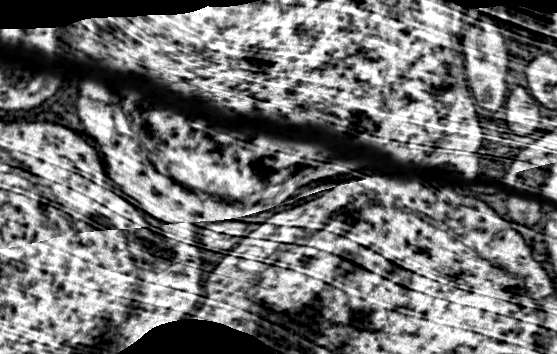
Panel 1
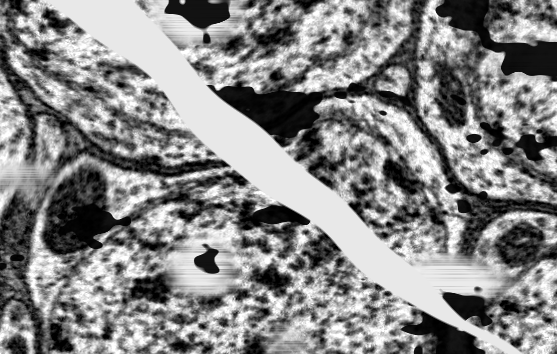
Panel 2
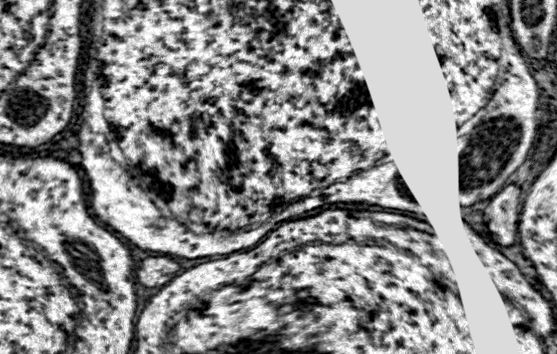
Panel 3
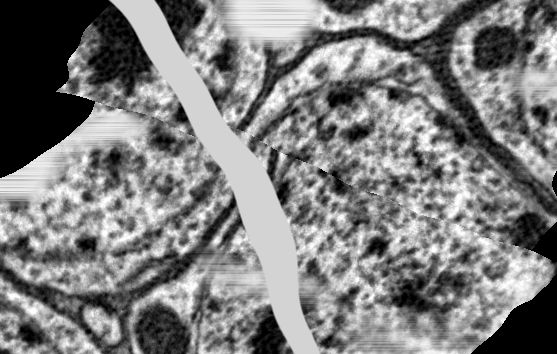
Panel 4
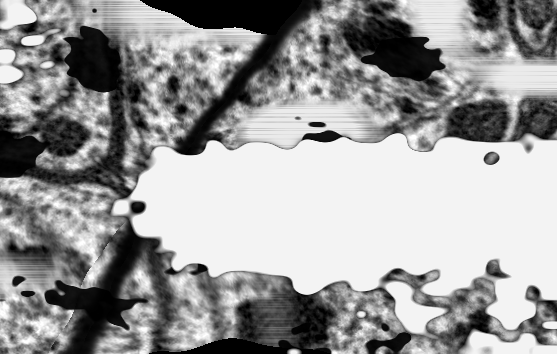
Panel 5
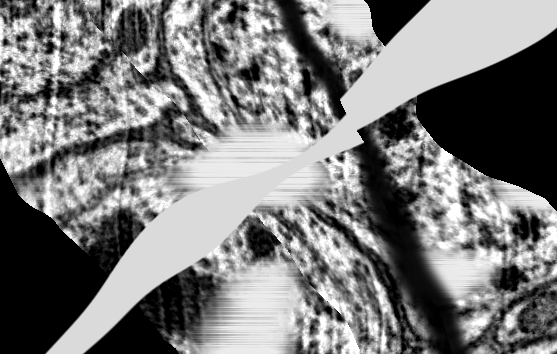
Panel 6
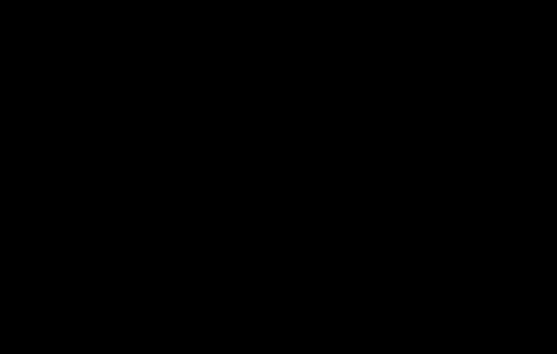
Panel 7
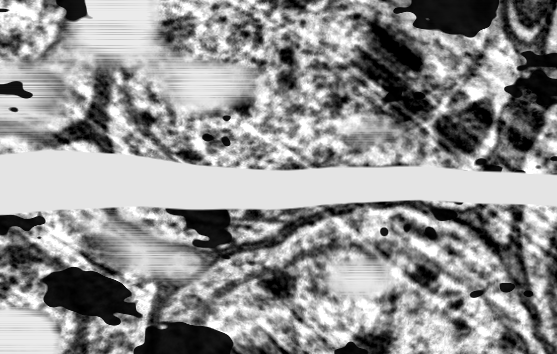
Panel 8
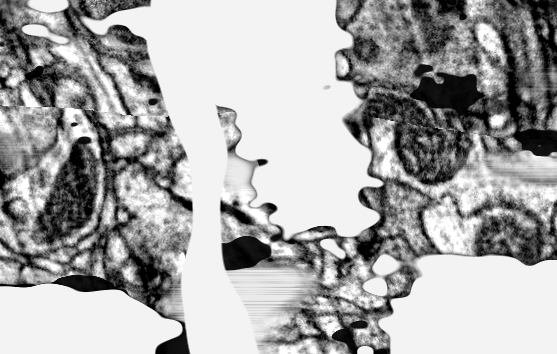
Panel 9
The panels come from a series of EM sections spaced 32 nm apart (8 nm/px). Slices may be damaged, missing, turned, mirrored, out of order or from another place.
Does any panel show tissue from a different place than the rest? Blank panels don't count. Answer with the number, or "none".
9

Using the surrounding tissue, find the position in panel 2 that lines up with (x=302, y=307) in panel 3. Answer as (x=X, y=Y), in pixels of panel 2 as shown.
(x=273, y=33)

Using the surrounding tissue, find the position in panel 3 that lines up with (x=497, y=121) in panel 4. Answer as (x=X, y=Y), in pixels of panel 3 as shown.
(x=64, y=55)

